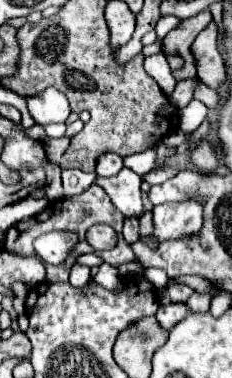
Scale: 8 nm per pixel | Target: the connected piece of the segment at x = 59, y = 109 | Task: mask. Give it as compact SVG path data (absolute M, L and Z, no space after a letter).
M47 87L39 95L27 97L27 107L39 125L65 123L71 113L67 97L61 91L57 91L55 87Z

